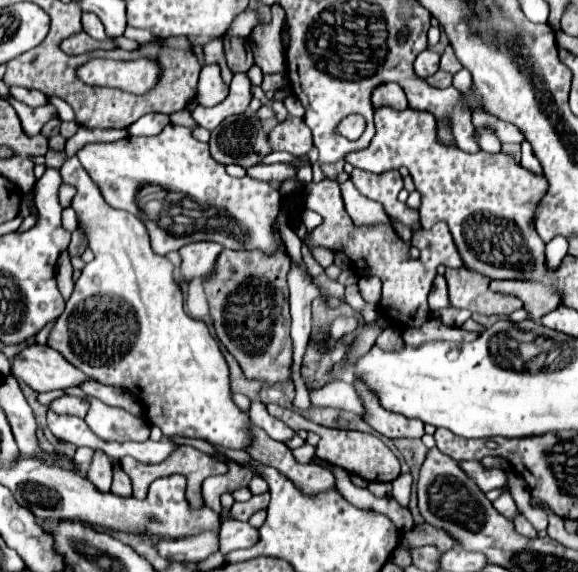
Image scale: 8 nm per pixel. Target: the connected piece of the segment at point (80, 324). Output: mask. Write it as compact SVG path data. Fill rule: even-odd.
M76 156L62 166L60 174L62 182L74 184L74 188L78 190L72 200L72 208L76 210L78 222L88 238L88 248L81 258L90 264L84 266L82 276L76 282L74 294L66 302L66 310L56 320L46 344L58 350L70 364L80 368L84 374L94 376L98 382L126 388L136 394L136 398L142 400L142 404L146 406L146 410L142 408L142 420L146 420L148 412L150 424L160 426L164 436L180 434L190 438L206 438L224 448L246 450L246 446L250 444L248 430L252 424L246 412L238 410L238 406L232 402L228 364L218 348L218 342L210 336L204 322L194 320L184 312L184 298L174 280L172 262L152 250L150 236L136 216L110 208L102 200L100 190L94 188L90 176L82 172Z

